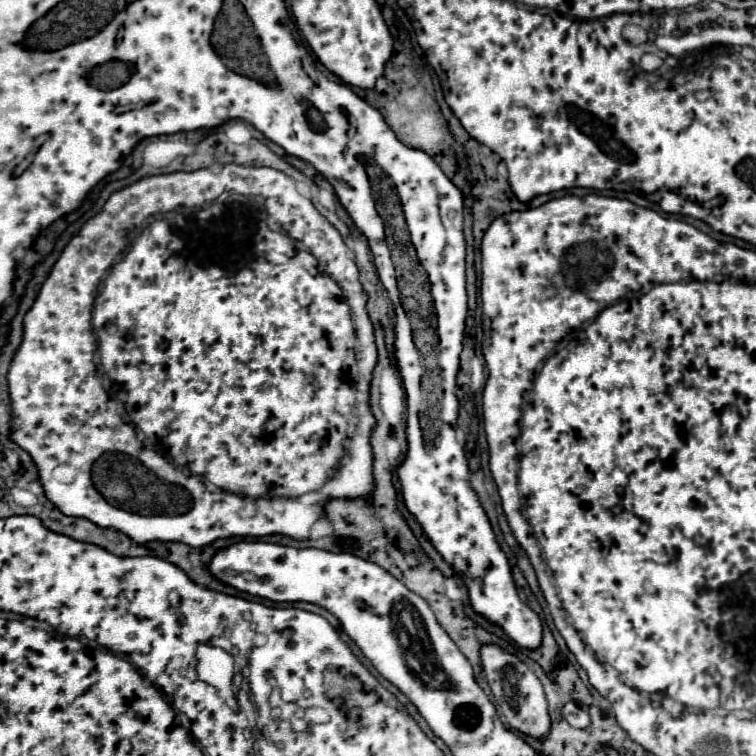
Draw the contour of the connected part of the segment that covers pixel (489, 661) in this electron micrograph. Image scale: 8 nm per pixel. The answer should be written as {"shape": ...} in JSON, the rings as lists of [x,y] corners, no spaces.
{"shape":[[[494,644],[484,646],[480,654],[482,654],[482,666],[484,666],[486,680],[510,728],[526,736],[532,736],[532,738],[544,738],[550,732],[552,720],[548,716],[548,702],[546,702],[544,688],[540,680],[534,676],[534,672],[526,664],[522,664],[516,656],[504,652],[502,648]]]}

